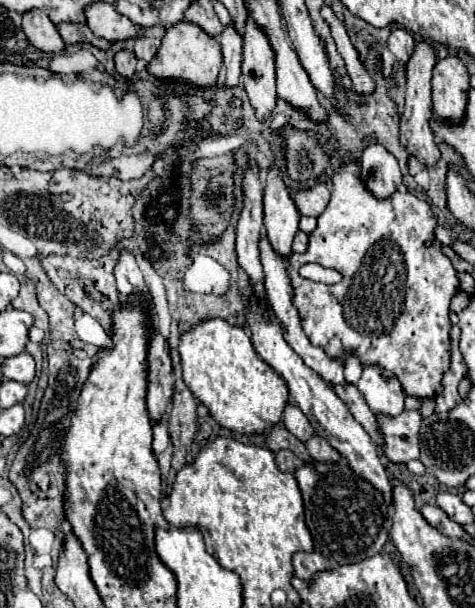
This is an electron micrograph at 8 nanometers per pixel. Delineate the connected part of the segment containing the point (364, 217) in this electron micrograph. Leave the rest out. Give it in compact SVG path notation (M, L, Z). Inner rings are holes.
M345 161L341 163L335 173L331 175L331 201L327 205L327 209L317 217L317 227L315 231L309 235L309 245L307 245L307 251L305 253L293 253L289 257L289 263L287 263L287 269L291 271L291 283L293 283L293 291L295 291L295 297L293 297L293 303L295 307L299 309L301 313L301 323L303 323L303 329L307 333L307 337L311 339L311 343L323 347L329 355L335 355L339 359L345 359L345 349L353 349L361 363L367 365L367 363L379 363L383 367L383 371L387 371L387 375L395 375L401 383L403 383L403 391L405 395L415 395L415 397L435 397L437 393L441 393L441 377L443 373L449 369L449 331L451 331L451 323L449 323L449 301L451 297L457 293L457 287L459 287L459 281L457 281L457 271L453 269L451 261L439 251L437 243L435 245L425 245L427 241L433 239L433 229L435 229L437 221L435 221L435 215L431 213L431 207L415 197L413 193L409 191L397 191L393 193L391 197L387 199L377 199L367 187L365 187L365 181L361 179L361 165L357 161ZM305 263L317 263L317 265L323 265L323 267L329 267L329 269L335 269L343 275L341 283L337 285L325 285L325 283L315 283L315 281L309 281L309 279L303 279L299 275L299 267L305 265ZM395 273L407 273L405 279L401 283L397 283L395 279Z

